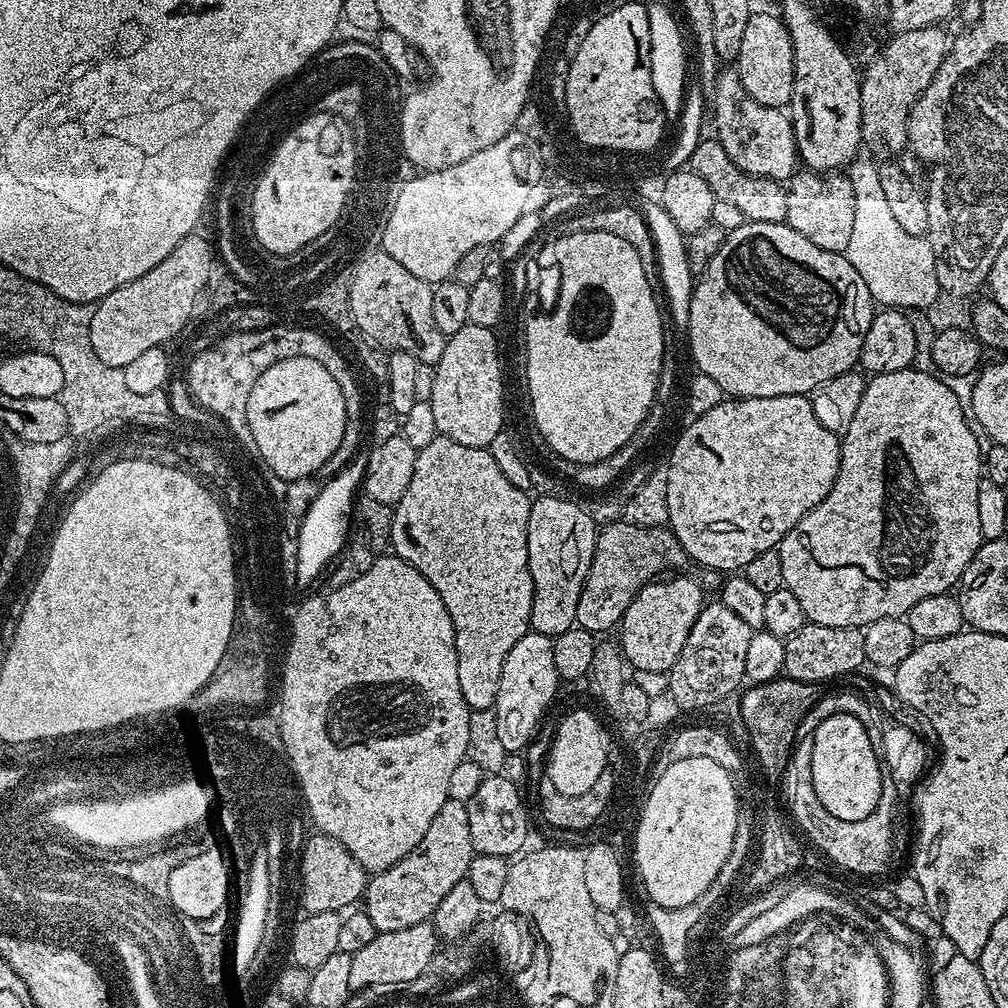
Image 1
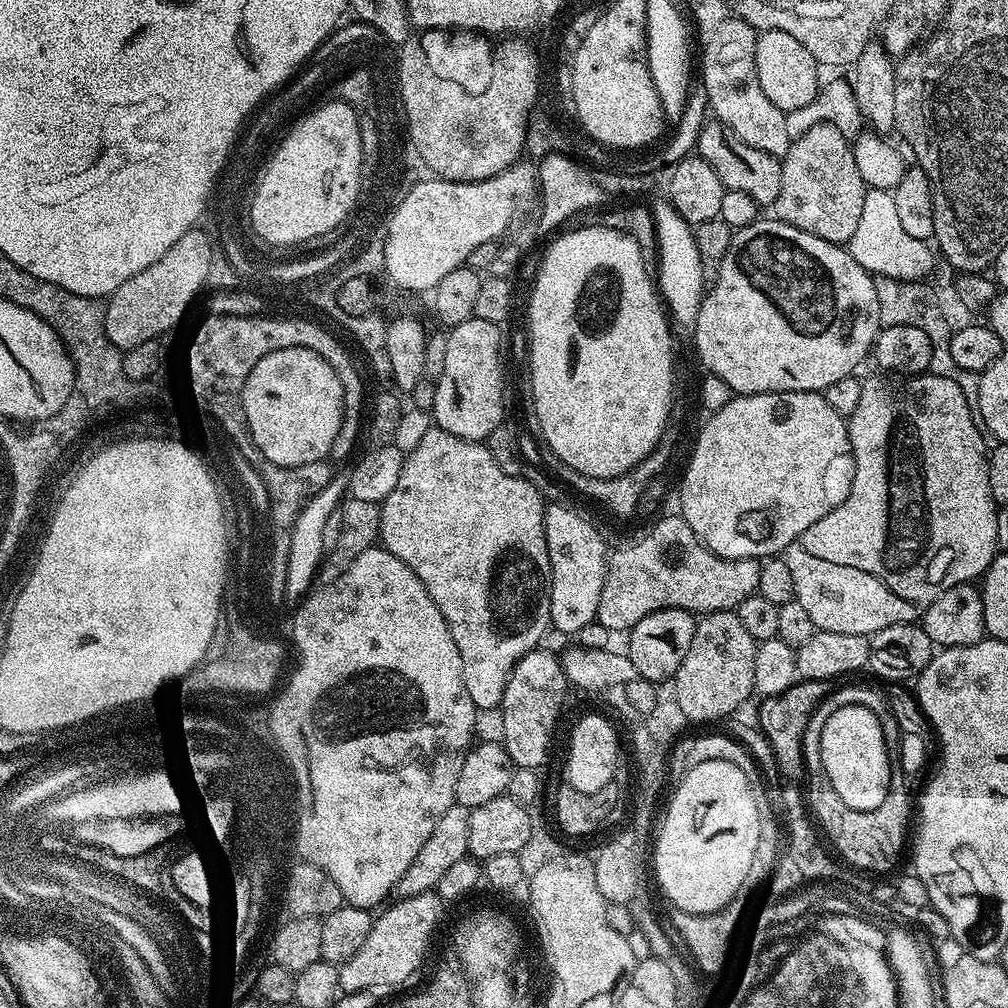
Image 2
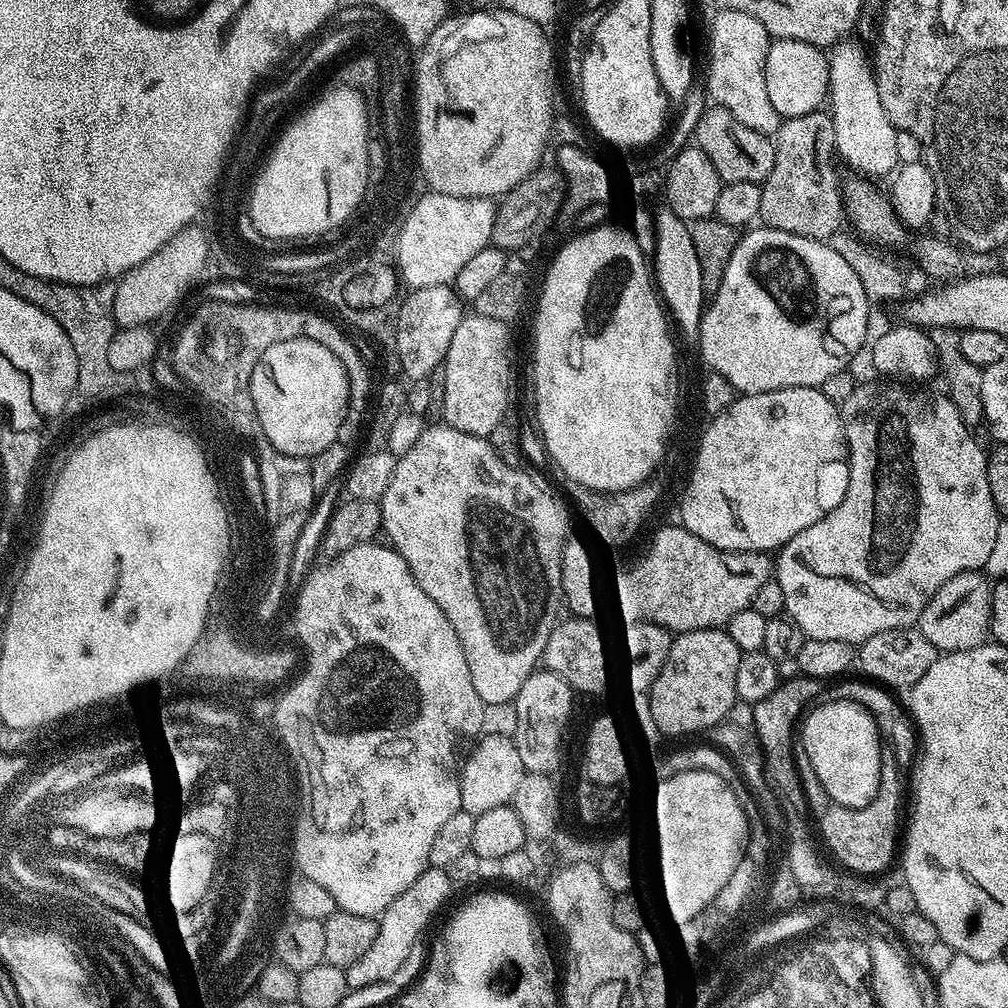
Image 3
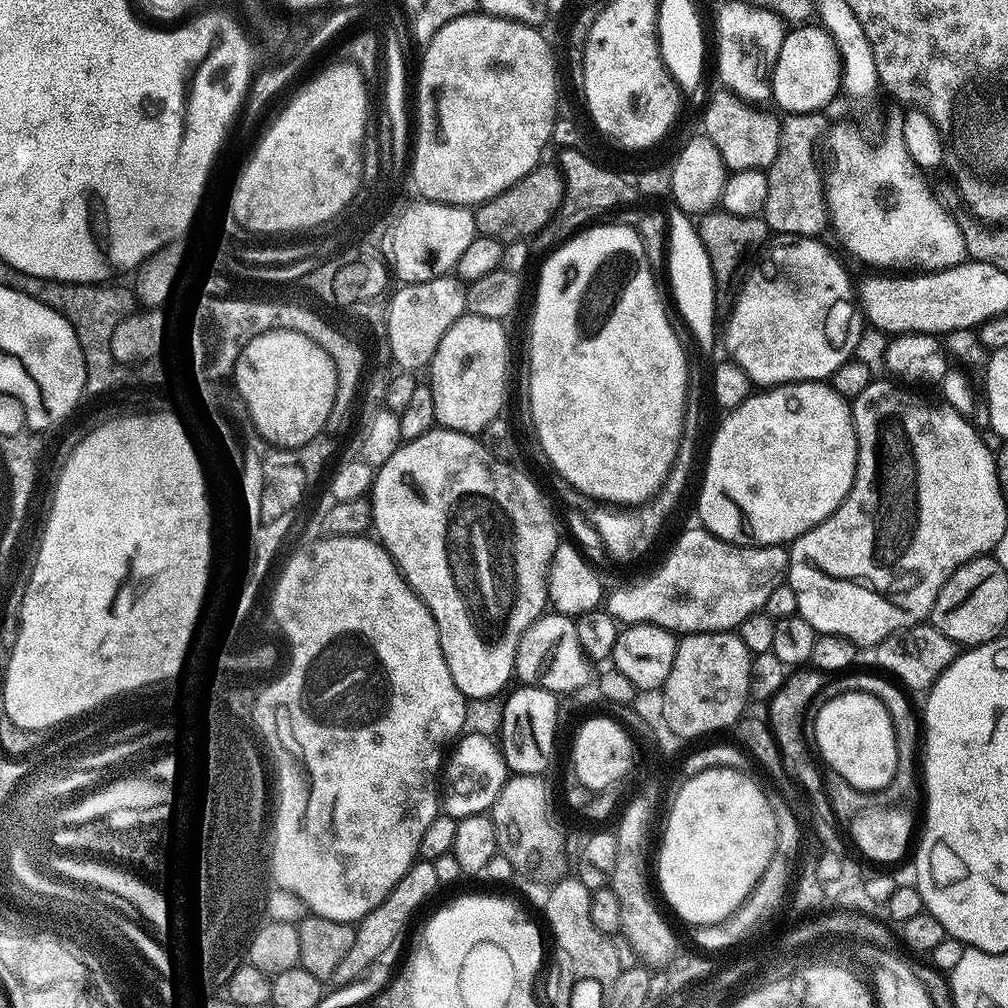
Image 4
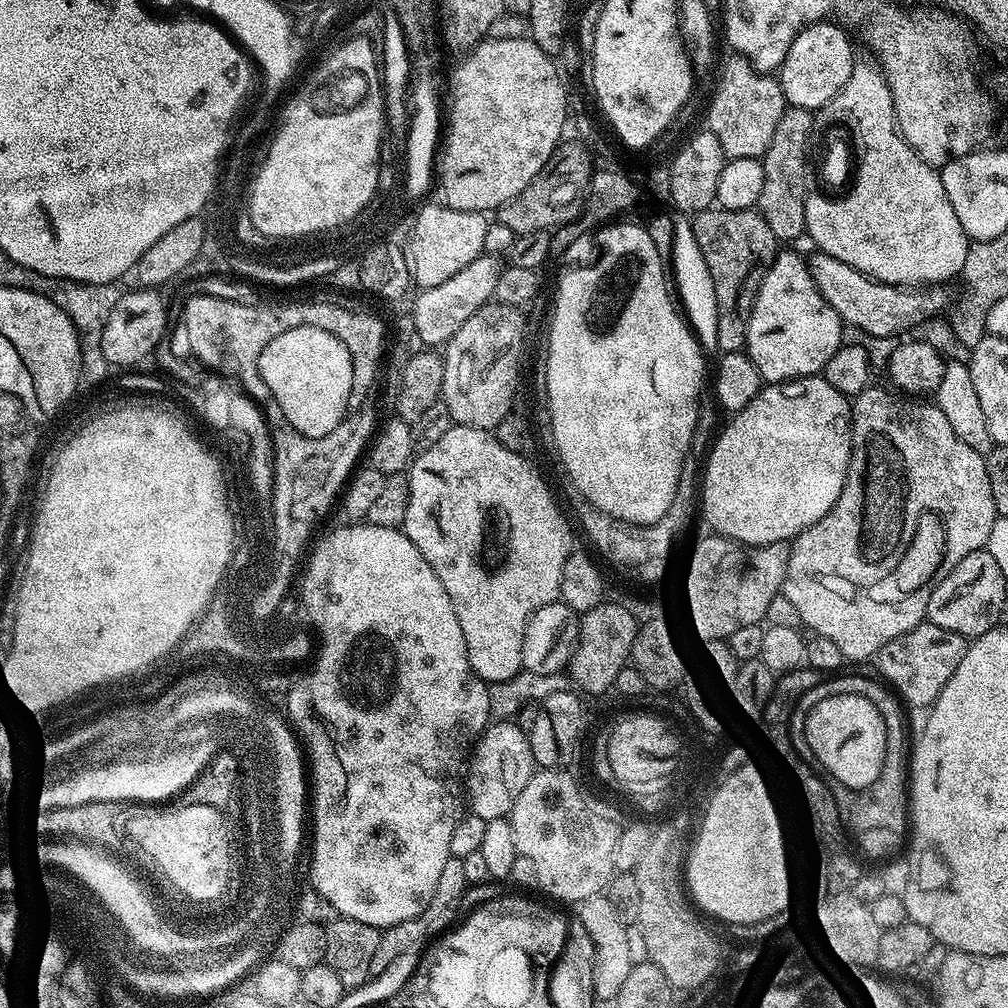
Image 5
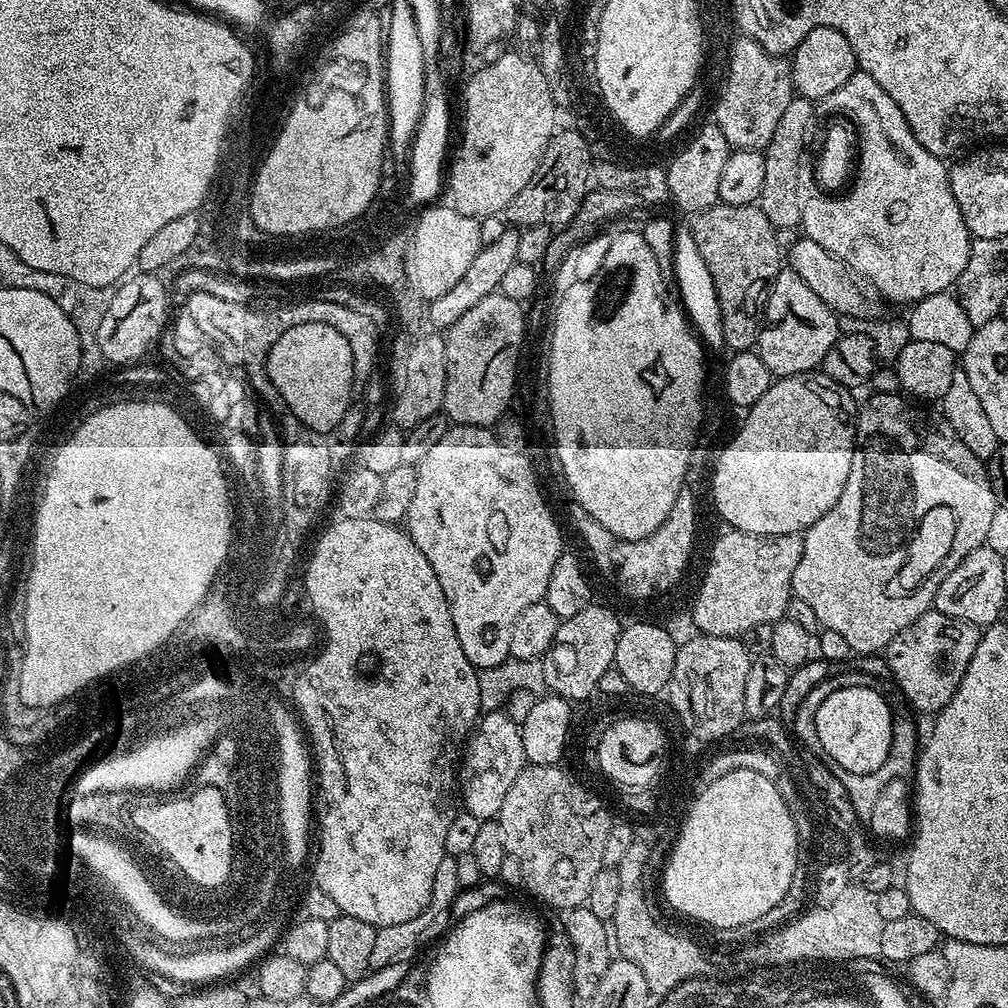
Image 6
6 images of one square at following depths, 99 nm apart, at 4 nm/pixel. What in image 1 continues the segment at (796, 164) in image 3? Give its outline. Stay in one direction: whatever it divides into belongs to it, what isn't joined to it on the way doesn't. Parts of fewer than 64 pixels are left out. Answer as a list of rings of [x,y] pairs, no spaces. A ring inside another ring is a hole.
[[[794,171],[786,184],[786,222],[794,230],[798,230],[802,238],[810,238],[814,246],[844,254],[854,227],[854,186],[847,175],[834,175],[838,176],[819,176],[816,172]]]

